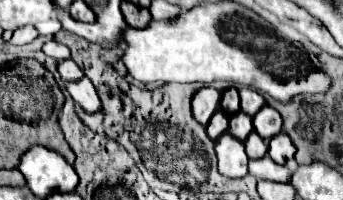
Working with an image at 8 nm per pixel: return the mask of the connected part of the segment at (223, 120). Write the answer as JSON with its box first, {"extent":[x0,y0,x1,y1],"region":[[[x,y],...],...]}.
{"extent":[206,112,230,140],"region":[[[216,112],[216,114],[210,118],[208,126],[206,126],[208,136],[210,136],[212,140],[216,140],[216,138],[218,138],[222,132],[226,132],[226,130],[228,130],[228,120],[230,120],[230,116],[228,116],[228,114]]]}

